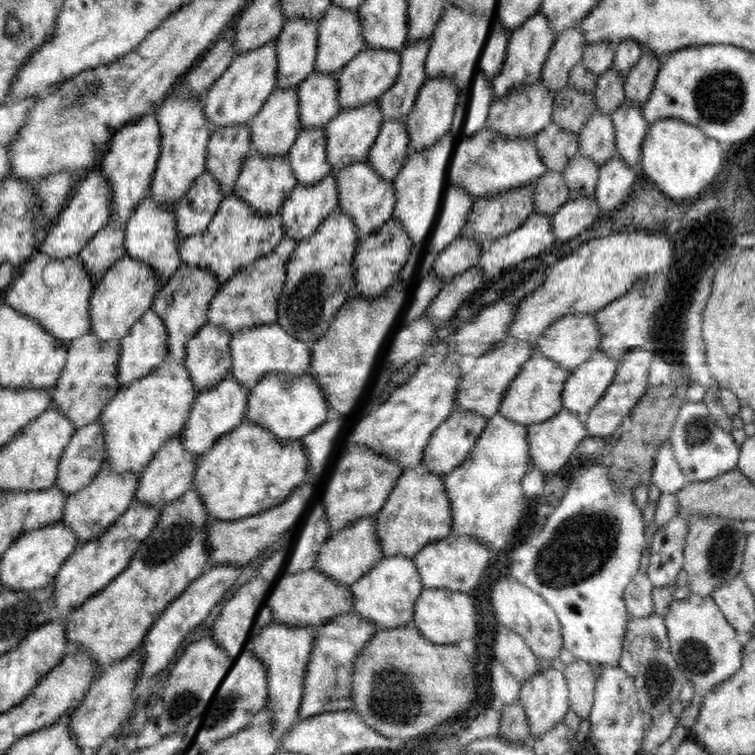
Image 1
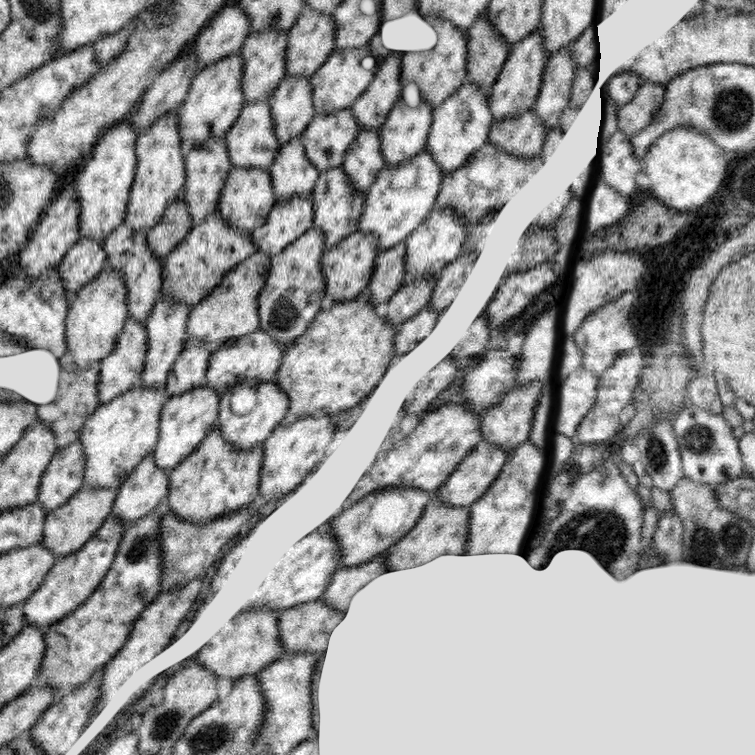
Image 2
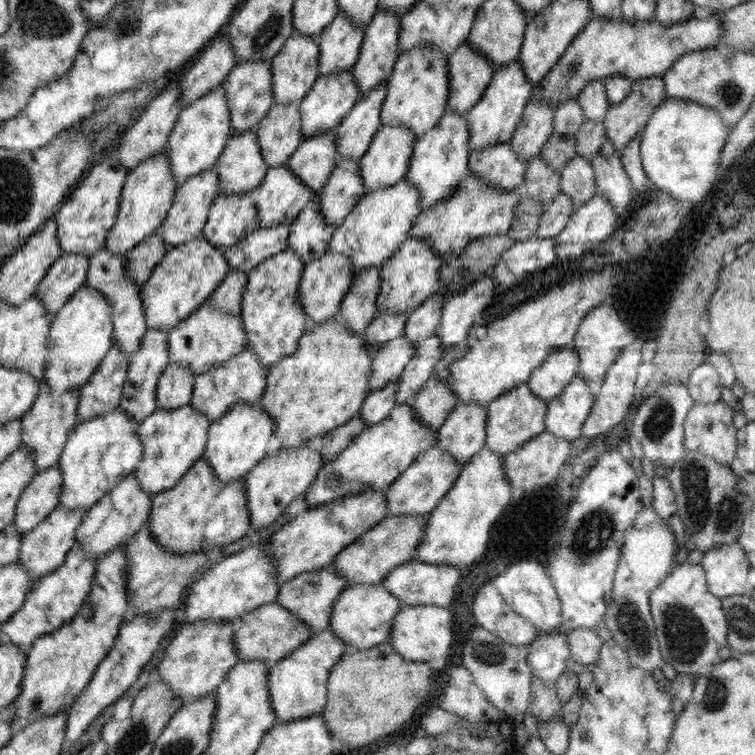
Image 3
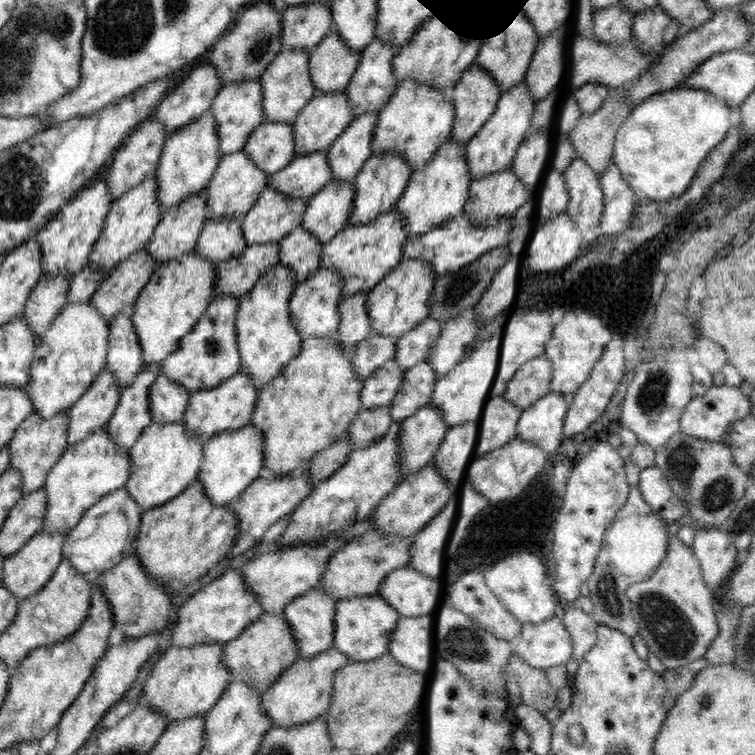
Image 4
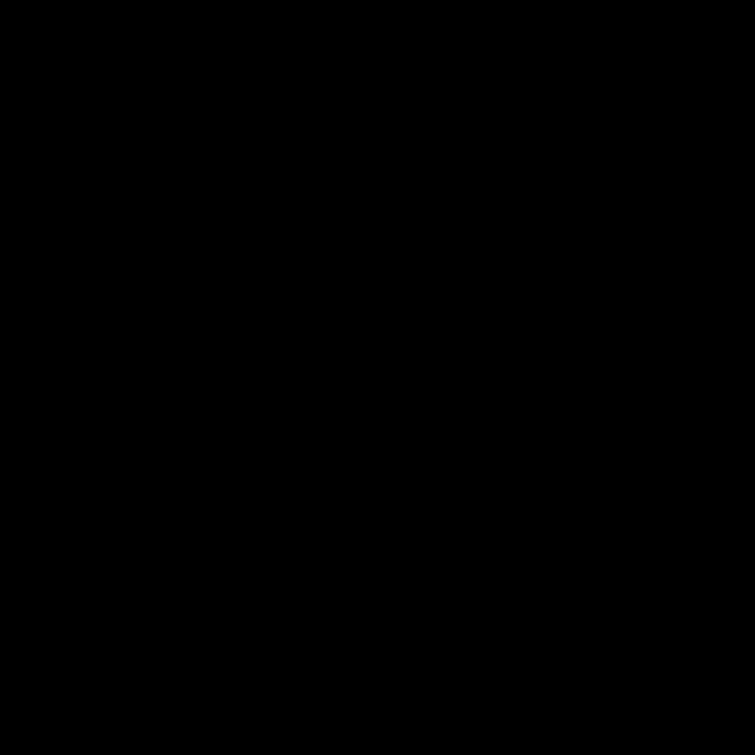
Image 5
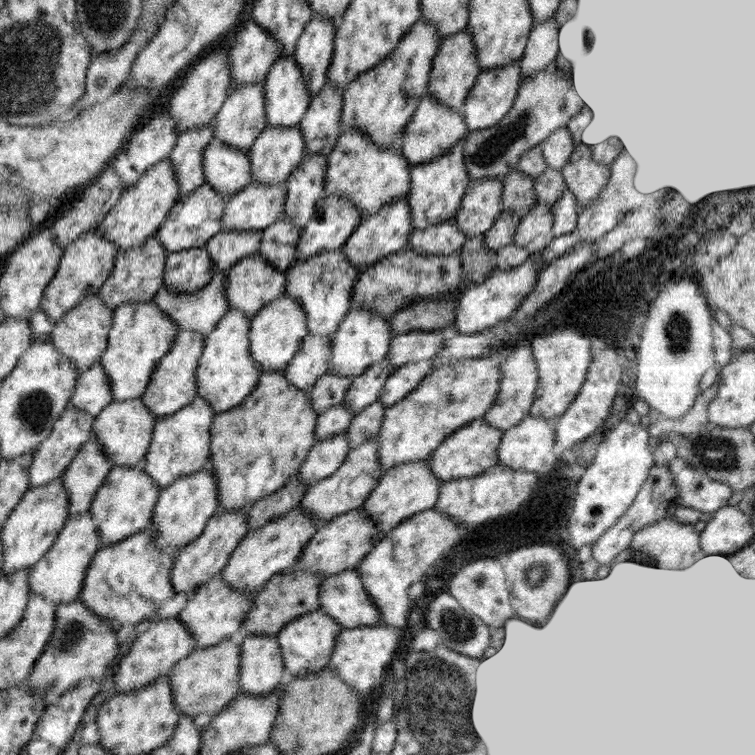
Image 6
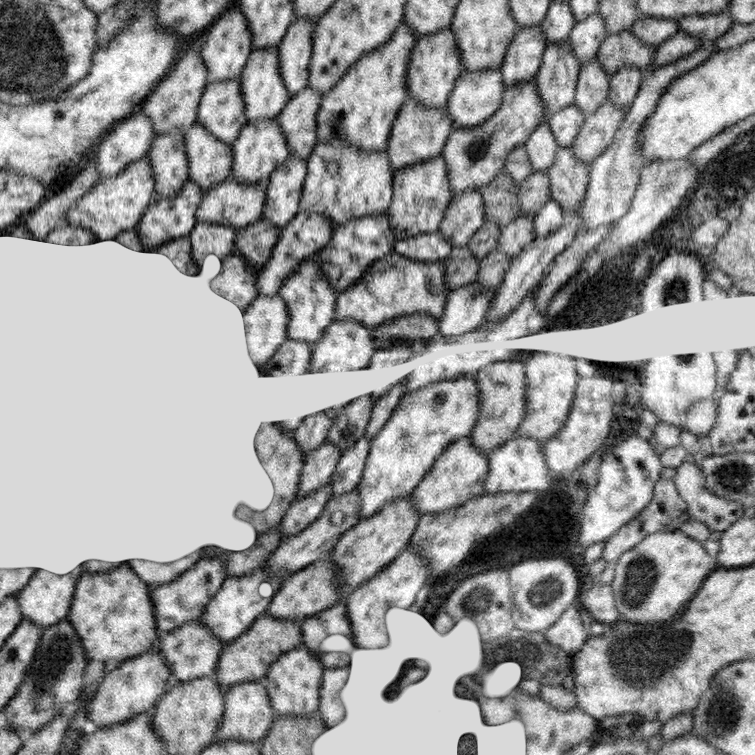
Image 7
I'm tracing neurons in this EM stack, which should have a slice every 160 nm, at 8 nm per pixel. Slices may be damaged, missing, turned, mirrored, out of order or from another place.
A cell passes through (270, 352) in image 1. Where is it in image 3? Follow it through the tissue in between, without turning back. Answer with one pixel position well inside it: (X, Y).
(243, 380)

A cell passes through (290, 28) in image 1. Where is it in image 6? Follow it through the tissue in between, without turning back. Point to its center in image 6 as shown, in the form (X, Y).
(187, 158)

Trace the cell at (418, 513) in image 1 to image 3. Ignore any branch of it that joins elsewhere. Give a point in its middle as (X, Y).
(394, 541)

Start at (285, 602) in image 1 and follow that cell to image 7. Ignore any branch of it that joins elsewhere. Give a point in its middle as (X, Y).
(188, 718)

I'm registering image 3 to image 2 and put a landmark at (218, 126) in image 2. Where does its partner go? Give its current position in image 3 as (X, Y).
(221, 133)

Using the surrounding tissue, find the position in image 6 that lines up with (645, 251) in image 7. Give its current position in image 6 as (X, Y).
(648, 267)

